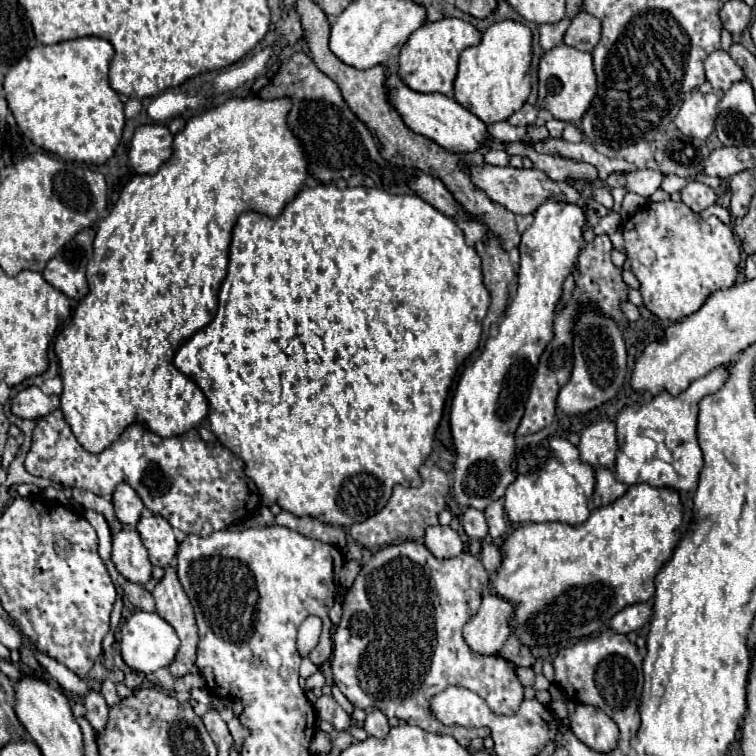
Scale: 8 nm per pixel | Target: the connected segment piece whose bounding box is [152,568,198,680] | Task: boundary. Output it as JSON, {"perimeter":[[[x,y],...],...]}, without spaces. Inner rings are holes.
{"perimeter":[[[166,568],[166,576],[158,582],[152,596],[156,600],[156,612],[176,630],[180,638],[180,648],[176,652],[176,658],[168,666],[172,678],[178,680],[186,676],[196,662],[198,630],[190,600],[176,578],[176,568]]]}

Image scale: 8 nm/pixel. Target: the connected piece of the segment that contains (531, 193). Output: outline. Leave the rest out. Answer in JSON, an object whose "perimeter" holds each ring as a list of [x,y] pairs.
{"perimeter":[[[470,164],[470,172],[468,172],[472,184],[476,188],[480,188],[492,202],[502,204],[504,208],[508,208],[512,214],[530,214],[536,210],[536,206],[540,206],[540,202],[544,202],[544,198],[552,196],[552,198],[560,198],[560,200],[570,200],[570,202],[578,202],[580,192],[576,192],[574,188],[570,188],[564,182],[556,182],[550,180],[542,170],[518,170],[512,166],[500,168],[500,166],[492,166],[492,164]]]}

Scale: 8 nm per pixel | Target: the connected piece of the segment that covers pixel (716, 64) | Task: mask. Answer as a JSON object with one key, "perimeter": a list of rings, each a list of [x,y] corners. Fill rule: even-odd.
{"perimeter":[[[716,50],[706,58],[704,70],[706,70],[706,80],[712,84],[716,92],[724,92],[734,82],[744,80],[744,72],[722,50]]]}

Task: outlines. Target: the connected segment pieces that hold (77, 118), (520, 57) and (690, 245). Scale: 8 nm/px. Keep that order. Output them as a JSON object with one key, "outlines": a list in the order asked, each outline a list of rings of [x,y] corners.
{"outlines":[[[[96,36],[66,40],[52,46],[44,46],[44,44],[34,46],[24,58],[20,58],[6,72],[6,78],[4,78],[6,102],[22,134],[28,136],[42,150],[58,154],[64,160],[104,164],[114,154],[122,138],[122,128],[126,120],[124,102],[110,88],[110,82],[108,82],[108,70],[110,70],[112,58],[114,58],[112,44]]],[[[496,22],[482,34],[478,46],[466,48],[460,54],[452,98],[478,116],[486,126],[504,122],[524,106],[530,94],[530,60],[532,32],[522,22]]],[[[664,200],[664,202],[648,204],[646,208],[638,210],[632,218],[628,218],[624,222],[622,234],[624,234],[626,256],[630,258],[632,272],[640,282],[640,294],[642,294],[644,306],[660,320],[678,322],[678,320],[694,314],[714,290],[732,286],[738,276],[740,248],[734,242],[732,228],[722,224],[716,216],[702,218],[702,216],[694,214],[682,202]]]]}

